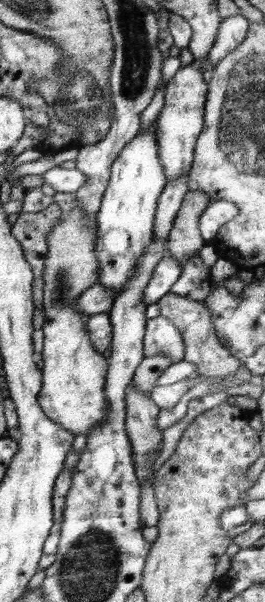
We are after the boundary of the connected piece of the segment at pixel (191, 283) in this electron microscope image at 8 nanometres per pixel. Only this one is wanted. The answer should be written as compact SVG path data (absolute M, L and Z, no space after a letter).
M200 256L186 260L182 265L181 275L170 293L177 294L195 301L204 301L214 285L209 278L210 271L203 265Z

